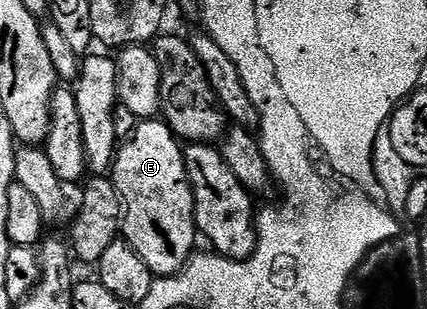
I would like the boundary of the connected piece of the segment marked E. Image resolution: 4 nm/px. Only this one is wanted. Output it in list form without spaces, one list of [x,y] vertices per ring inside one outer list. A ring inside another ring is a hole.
[[[143,120],[135,127],[129,140],[118,147],[113,163],[113,181],[119,190],[120,198],[125,200],[121,219],[121,234],[134,248],[137,256],[149,264],[151,273],[156,276],[175,274],[196,253],[195,213],[193,212],[193,188],[185,172],[184,147],[180,139],[162,120]]]

